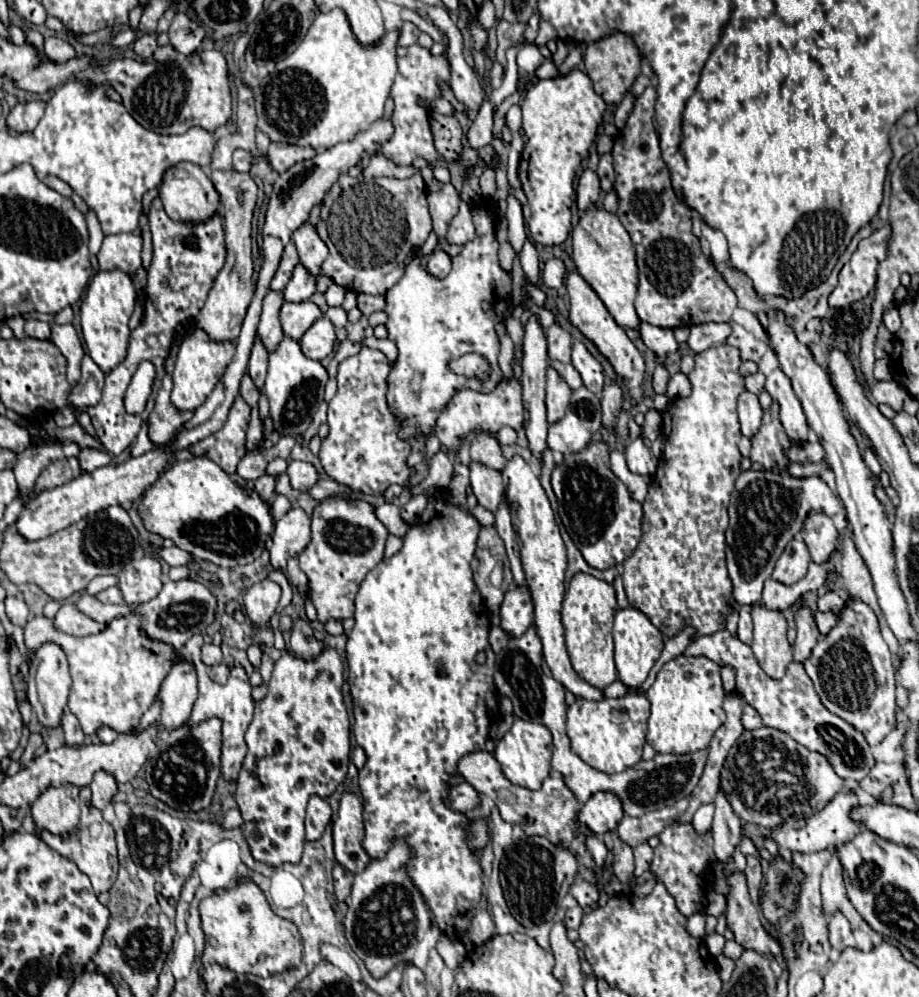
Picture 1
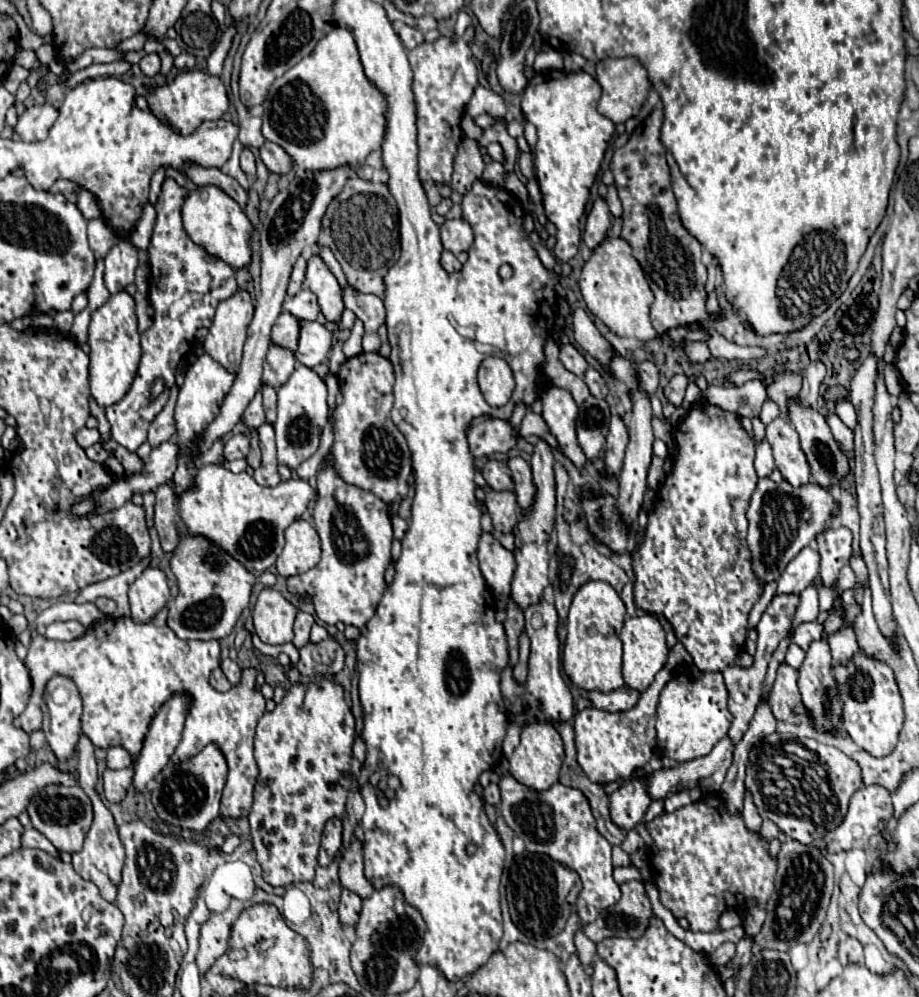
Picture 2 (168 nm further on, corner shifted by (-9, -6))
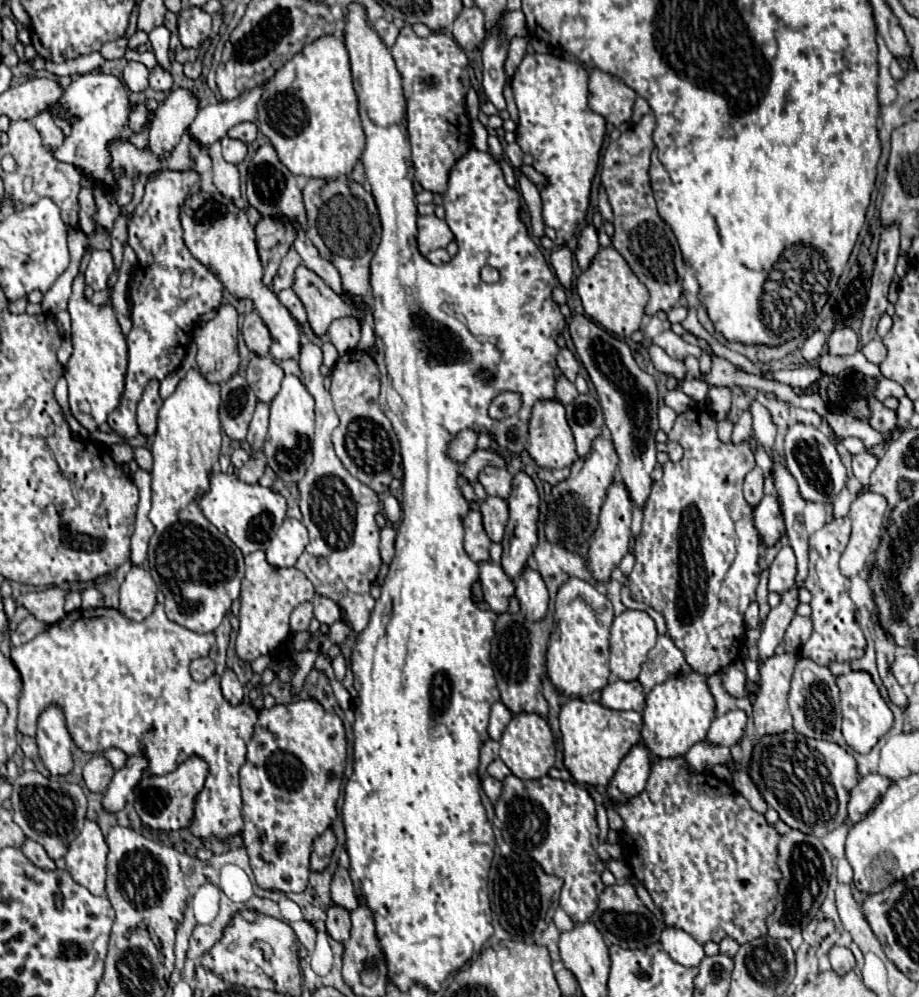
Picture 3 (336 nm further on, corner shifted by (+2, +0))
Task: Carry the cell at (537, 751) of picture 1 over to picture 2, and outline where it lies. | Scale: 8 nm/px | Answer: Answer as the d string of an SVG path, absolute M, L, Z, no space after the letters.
M528 724L522 728L520 734L520 746L514 750L510 756L510 774L524 786L534 788L538 792L548 790L552 784L558 782L558 772L562 766L564 758L564 748L562 748L562 738L558 730L550 724Z

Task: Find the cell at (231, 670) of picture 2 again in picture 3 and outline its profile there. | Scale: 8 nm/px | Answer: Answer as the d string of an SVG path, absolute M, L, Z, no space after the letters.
M225 670L221 676L221 688L223 688L223 696L225 700L229 700L229 704L241 704L243 702L243 686L237 680L233 670Z

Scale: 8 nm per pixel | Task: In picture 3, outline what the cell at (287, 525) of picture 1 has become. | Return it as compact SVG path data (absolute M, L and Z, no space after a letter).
M285 518L283 526L271 540L271 546L265 550L267 562L279 568L295 566L297 558L303 554L307 544L309 544L307 528L295 518Z

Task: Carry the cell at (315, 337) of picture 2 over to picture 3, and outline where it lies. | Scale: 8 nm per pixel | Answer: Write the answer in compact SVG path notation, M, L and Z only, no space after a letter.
M197 192L183 204L181 222L185 232L183 238L193 258L209 268L209 272L213 272L221 280L223 288L227 288L231 296L235 296L237 300L251 300L261 320L265 320L265 326L273 336L269 356L277 362L297 358L301 348L301 326L271 292L271 288L263 284L263 266L255 246L255 230L247 222L247 214L239 210L231 200L225 200L225 196L221 196L219 192Z

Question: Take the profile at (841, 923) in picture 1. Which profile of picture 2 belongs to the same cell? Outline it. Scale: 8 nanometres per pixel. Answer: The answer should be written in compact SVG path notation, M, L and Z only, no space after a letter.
M844 936L838 944L838 958L840 962L846 966L850 962L856 962L856 964L864 964L864 950L862 950L862 944L852 938L852 936Z

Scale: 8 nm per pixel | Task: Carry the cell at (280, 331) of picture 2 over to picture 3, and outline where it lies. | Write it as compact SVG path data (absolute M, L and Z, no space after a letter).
M249 306L245 308L245 322L243 322L243 340L247 344L247 348L253 354L265 356L269 352L271 346L271 334L267 330L267 326L263 324L263 320L259 318L259 314Z

